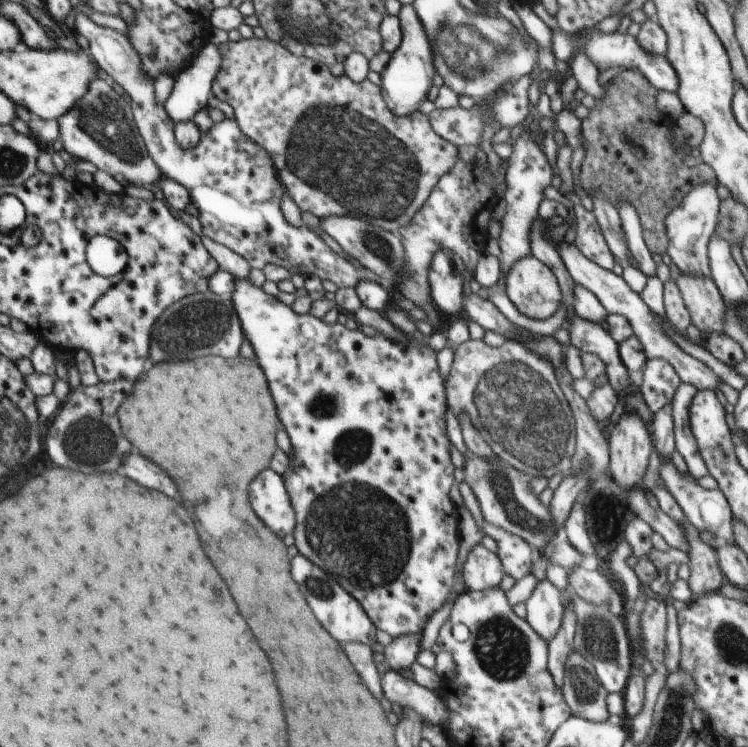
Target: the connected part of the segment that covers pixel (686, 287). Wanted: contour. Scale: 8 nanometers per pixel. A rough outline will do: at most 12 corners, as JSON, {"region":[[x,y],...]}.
{"region":[[712,278],[676,284],[702,333],[724,334],[727,305]]}

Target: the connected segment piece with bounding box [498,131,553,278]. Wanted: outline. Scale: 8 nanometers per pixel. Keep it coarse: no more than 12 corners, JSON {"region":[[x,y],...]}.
{"region":[[524,131],[505,174],[499,261],[506,278],[531,254],[552,169]]}

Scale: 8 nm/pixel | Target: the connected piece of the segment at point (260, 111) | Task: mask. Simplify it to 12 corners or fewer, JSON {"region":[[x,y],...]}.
{"region":[[254,36],[212,94],[301,212],[398,234],[458,157],[367,78]]}

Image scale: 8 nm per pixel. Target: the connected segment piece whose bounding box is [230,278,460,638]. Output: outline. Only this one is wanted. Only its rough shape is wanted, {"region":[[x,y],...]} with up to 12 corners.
{"region":[[230,294],[296,548],[390,636],[460,545],[437,353]]}

